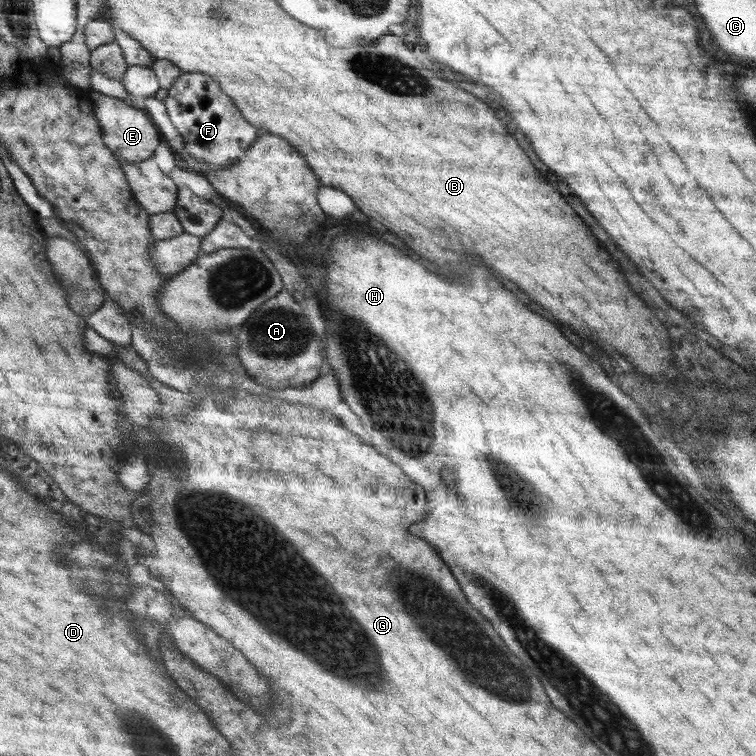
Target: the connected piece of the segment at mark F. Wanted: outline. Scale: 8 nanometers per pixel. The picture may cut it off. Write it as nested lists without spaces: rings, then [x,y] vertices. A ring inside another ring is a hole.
[[[183,72],[168,89],[168,95],[163,99],[172,126],[180,132],[184,143],[184,152],[190,156],[202,159],[212,164],[227,164],[238,159],[262,133],[258,127],[242,117],[242,113],[232,102],[231,97],[221,92],[219,85],[208,74],[201,72]]]

